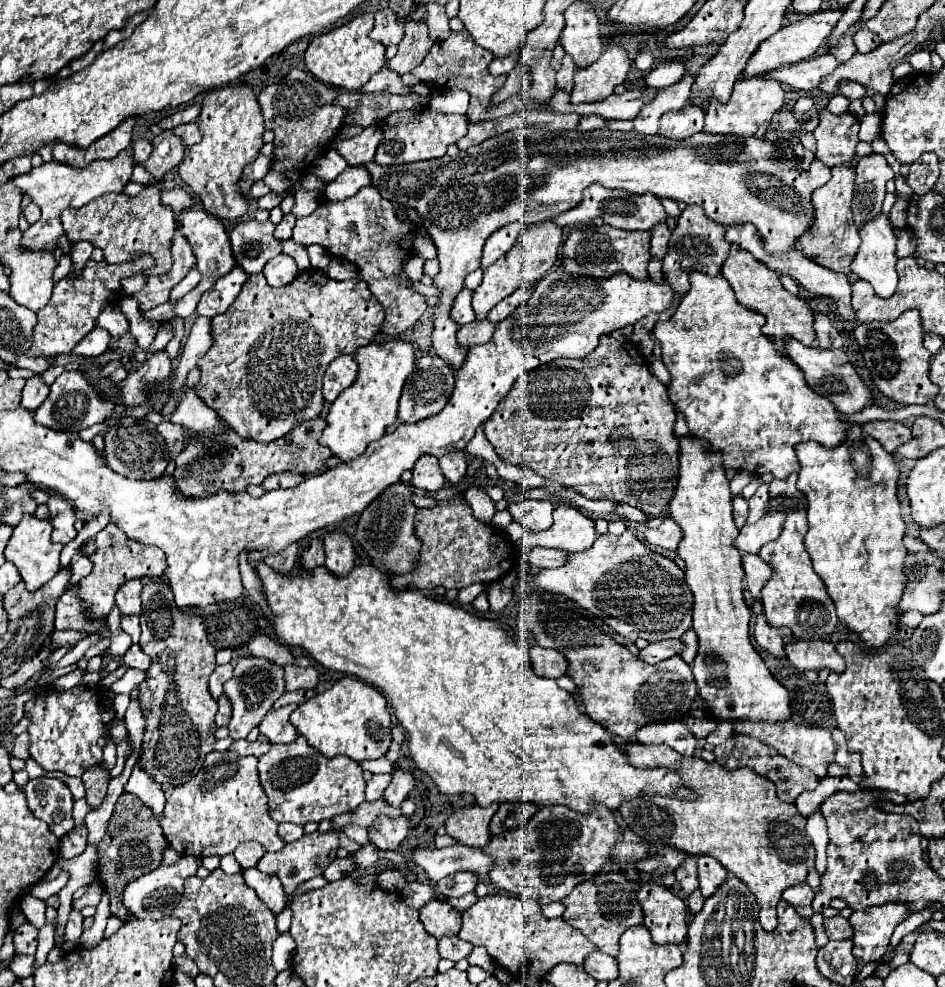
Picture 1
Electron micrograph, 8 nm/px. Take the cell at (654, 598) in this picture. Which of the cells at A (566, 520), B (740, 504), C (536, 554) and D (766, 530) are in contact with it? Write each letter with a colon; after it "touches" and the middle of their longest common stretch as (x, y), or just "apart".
A: touches (586, 548)
B: apart
C: touches (556, 567)
D: apart

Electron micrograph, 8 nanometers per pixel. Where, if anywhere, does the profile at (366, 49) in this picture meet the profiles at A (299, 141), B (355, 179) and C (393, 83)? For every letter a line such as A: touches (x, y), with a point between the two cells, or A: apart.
A: touches (320, 80)
B: apart
C: touches (371, 76)

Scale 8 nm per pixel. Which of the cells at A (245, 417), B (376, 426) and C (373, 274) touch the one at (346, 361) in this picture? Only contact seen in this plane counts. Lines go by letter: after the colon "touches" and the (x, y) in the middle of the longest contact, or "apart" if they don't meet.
A: touches (325, 373)
B: touches (352, 382)
C: apart

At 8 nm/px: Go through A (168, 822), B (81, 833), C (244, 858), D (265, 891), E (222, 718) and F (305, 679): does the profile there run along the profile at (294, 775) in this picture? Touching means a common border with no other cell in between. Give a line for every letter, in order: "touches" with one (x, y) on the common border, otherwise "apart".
A: touches (265, 793)
B: apart
C: apart
D: apart
E: apart
F: apart

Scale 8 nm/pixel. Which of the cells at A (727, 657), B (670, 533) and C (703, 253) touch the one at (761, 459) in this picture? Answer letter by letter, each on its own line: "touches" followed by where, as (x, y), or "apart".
A: touches (709, 450)
B: apart
C: touches (689, 289)

